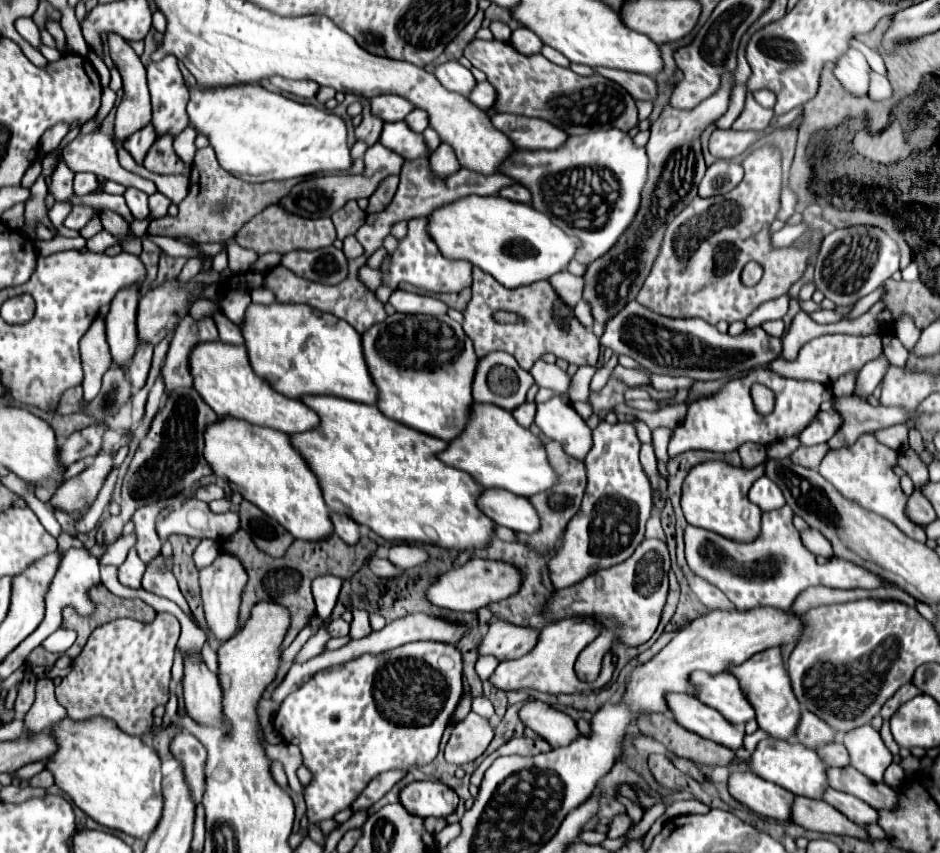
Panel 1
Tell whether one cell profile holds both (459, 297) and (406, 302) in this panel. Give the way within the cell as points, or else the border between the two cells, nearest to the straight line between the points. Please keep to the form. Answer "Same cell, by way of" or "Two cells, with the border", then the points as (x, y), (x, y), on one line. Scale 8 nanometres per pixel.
Two cells, with the border (433, 294), (434, 297), (437, 297), (439, 300), (442, 300), (445, 304), (447, 304), (448, 307)

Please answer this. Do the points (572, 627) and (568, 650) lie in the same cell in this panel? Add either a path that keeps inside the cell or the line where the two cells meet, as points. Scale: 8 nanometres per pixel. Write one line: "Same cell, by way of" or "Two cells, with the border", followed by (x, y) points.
Same cell, by way of (575, 643)

